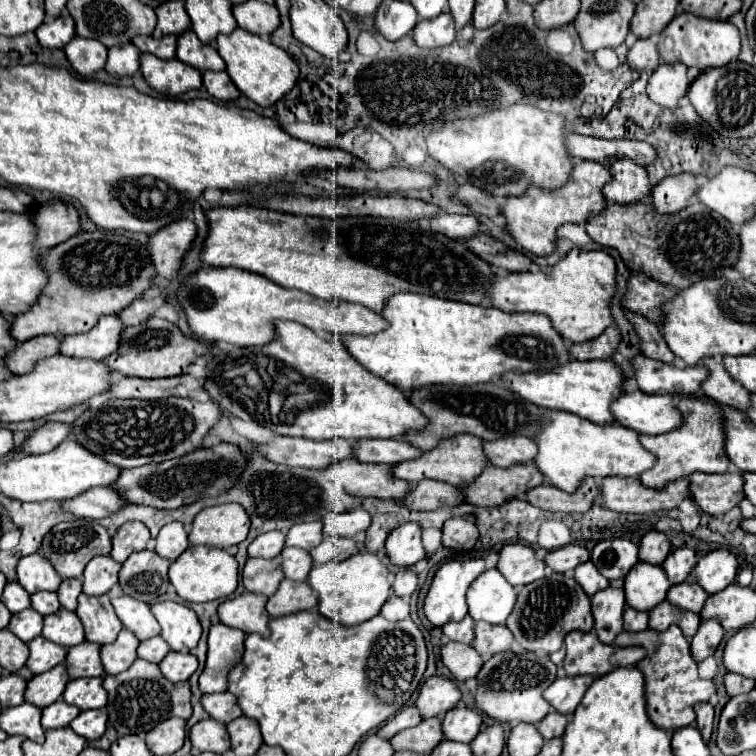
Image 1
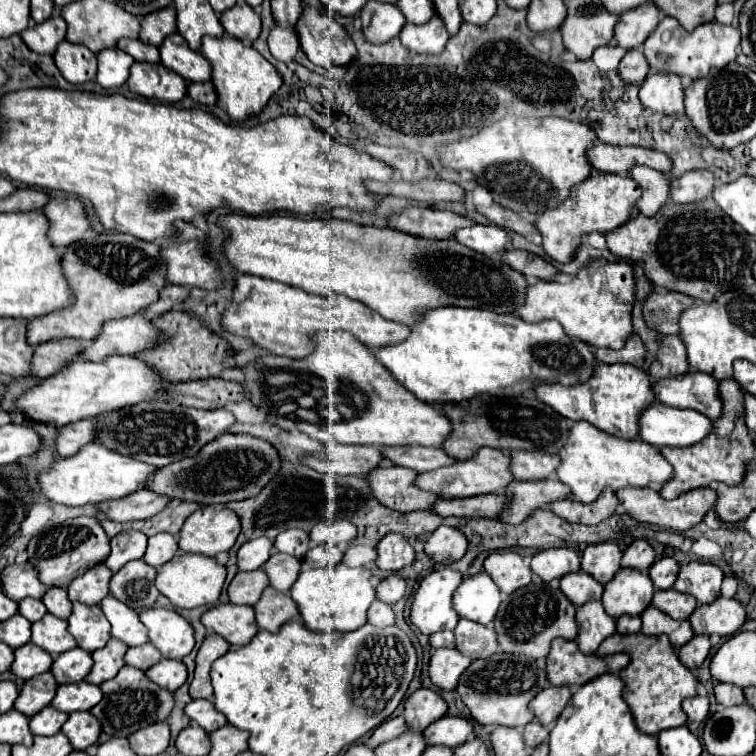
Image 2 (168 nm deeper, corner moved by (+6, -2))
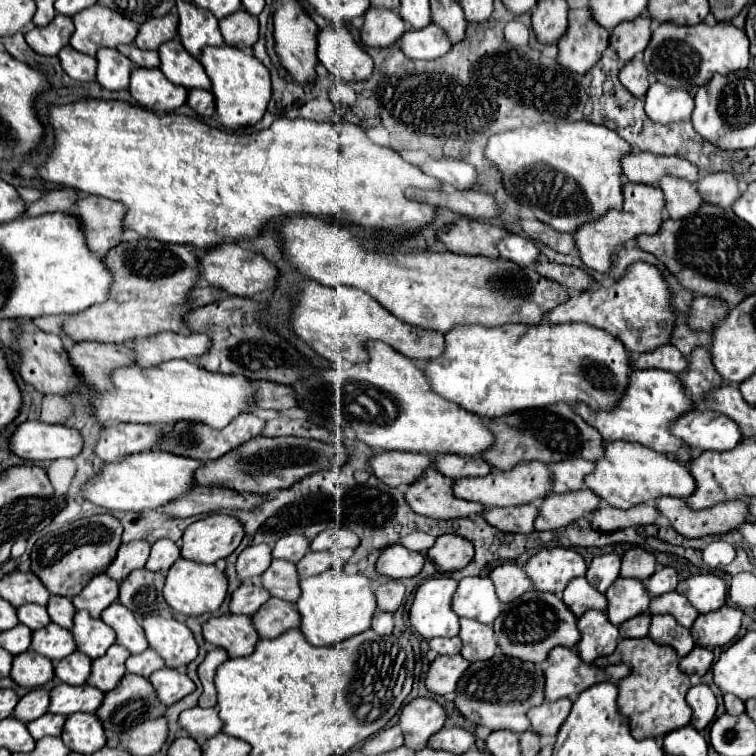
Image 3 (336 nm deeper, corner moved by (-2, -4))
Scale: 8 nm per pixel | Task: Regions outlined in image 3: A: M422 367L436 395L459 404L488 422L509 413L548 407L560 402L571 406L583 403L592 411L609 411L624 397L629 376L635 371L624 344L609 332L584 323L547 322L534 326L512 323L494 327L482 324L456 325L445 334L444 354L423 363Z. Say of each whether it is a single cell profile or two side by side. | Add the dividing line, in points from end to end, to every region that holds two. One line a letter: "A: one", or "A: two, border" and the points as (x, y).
A: one

